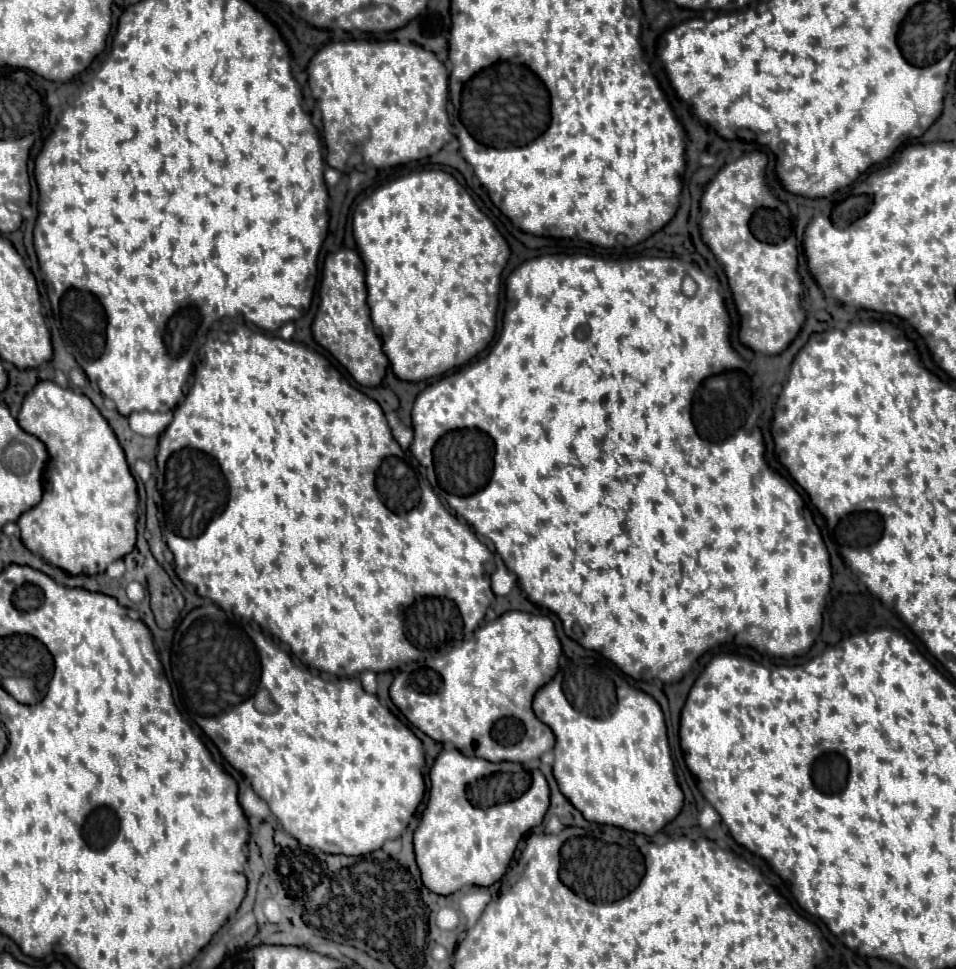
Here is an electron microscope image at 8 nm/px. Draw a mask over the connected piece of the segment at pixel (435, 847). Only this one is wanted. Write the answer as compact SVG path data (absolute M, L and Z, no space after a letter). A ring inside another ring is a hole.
M444 750L430 770L430 798L422 814L422 822L414 832L416 862L422 872L422 882L436 894L448 896L464 884L490 886L498 882L520 842L520 838L534 826L542 824L550 806L550 786L538 766L524 766L514 762L488 762L484 758L466 758L460 750Z

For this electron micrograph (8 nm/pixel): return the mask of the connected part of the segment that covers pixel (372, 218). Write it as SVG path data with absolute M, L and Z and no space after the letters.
M422 170L412 172L408 176L402 176L398 180L388 182L386 186L378 188L374 194L370 194L364 202L360 202L354 210L354 238L360 250L360 256L366 266L366 286L368 286L368 306L372 314L372 322L380 338L384 340L384 352L392 364L394 374L400 380L426 380L440 376L444 372L456 370L464 366L470 358L474 358L478 352L482 352L496 330L496 310L498 310L498 290L500 290L500 276L502 270L510 258L510 246L504 240L504 236L498 232L494 222L476 206L474 198L466 192L466 188L448 172L444 170Z

